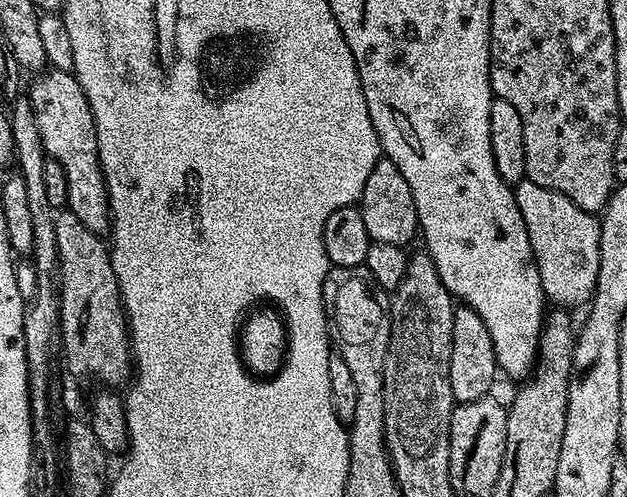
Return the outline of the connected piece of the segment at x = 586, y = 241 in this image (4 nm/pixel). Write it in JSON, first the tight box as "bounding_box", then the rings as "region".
{"bounding_box":[513,179,600,310],"region":[[[527,179],[520,180],[513,193],[531,238],[533,260],[539,270],[546,301],[561,310],[588,305],[599,278],[600,219],[594,213],[575,206],[571,198],[535,186],[535,182]]]}

